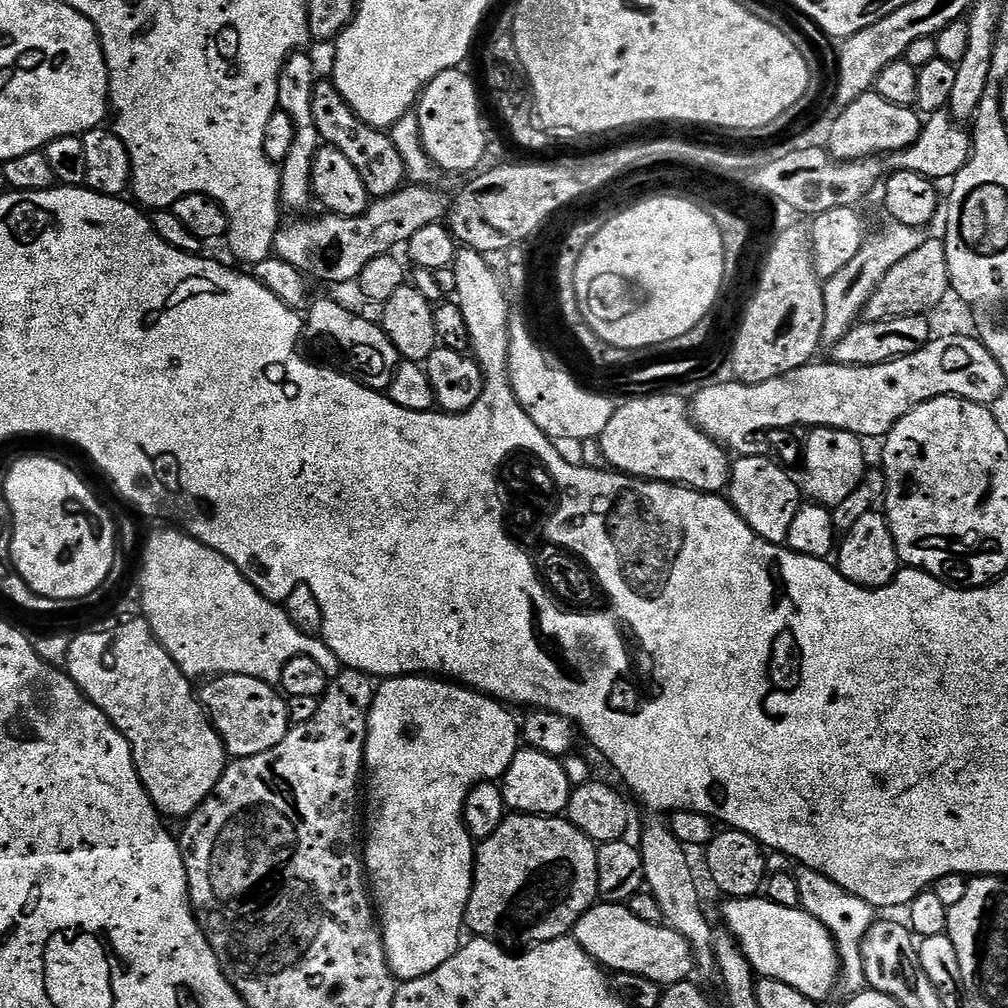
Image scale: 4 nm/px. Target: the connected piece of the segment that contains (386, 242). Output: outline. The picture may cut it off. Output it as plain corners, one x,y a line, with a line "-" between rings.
409,183
394,194
373,199
368,209
357,216
323,214
317,220
285,223
276,233
274,255
313,281
348,284
352,280
353,283
359,281
362,270
366,270
366,265
374,262
374,258
395,253
396,247
407,245
418,230
441,223
447,217
449,207
449,197
444,197
436,186

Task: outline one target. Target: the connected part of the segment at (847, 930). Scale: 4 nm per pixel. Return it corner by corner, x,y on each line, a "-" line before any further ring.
801,867
795,873
798,882
798,894
800,895
800,907
809,912
830,934
836,943
836,949
840,951
840,966
842,979
838,985
839,991
844,994
855,994
865,991
864,967
862,966
862,938
866,938
866,930
870,930
874,919
874,910
862,898
842,890
829,878
812,868

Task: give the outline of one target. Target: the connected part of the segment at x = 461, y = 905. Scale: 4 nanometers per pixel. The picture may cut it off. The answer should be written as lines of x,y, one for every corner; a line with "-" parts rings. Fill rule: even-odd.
432,674
419,676
390,676
381,679
376,684
374,702
368,719
368,737
364,751
364,766
366,769
366,800
372,803
372,809
366,812
366,839
362,844
362,855
366,869
366,879
374,897
374,907
378,913
380,931
384,933
384,949
388,955
388,964
392,968
397,981
422,978
442,962
451,958
462,943
460,931
465,931
464,911
472,893
472,869
474,867
474,841
464,825
464,800
470,789
476,784
496,782
503,777
510,762
514,762
514,754
522,744
522,728
512,717
513,709
505,706
491,696
485,696
476,689
467,687
448,678
437,678

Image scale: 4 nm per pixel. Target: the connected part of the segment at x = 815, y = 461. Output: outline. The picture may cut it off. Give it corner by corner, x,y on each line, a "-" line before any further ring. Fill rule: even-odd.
814,428
809,431
808,438
802,444
804,449
804,480
802,476
802,492
809,501
823,504
831,510
837,508
862,482
866,465
864,465
865,441
853,432
841,428

